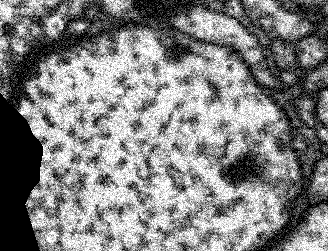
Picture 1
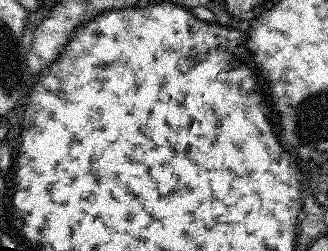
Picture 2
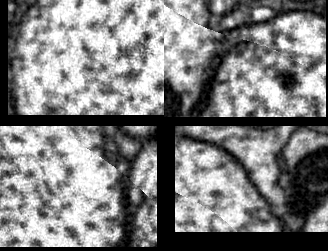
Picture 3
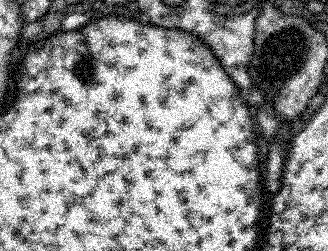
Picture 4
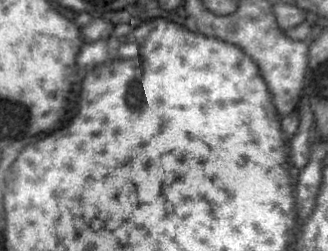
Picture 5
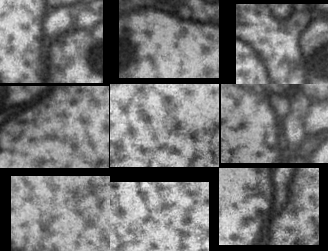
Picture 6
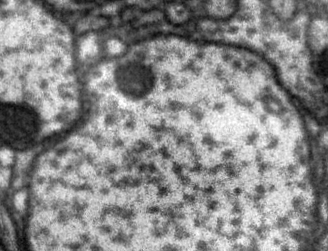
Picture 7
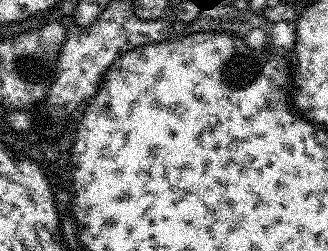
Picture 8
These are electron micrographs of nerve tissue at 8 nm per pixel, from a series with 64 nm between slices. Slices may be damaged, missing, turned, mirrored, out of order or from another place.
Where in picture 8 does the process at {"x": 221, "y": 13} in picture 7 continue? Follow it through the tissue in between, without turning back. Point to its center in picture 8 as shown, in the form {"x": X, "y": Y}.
{"x": 150, "y": 6}

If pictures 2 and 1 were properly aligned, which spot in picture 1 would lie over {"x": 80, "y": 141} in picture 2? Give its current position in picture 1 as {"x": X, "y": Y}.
{"x": 128, "y": 90}

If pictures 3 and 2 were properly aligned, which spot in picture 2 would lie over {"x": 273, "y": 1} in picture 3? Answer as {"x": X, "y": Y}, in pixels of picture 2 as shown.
{"x": 198, "y": 0}

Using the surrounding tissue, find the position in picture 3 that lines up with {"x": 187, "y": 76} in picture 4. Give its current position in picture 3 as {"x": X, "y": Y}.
{"x": 220, "y": 188}

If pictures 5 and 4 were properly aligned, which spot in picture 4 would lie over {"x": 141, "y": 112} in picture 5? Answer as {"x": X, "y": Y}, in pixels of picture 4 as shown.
{"x": 91, "y": 80}

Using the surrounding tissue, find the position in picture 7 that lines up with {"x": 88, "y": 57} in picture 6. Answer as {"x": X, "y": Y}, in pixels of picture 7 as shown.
{"x": 122, "y": 84}

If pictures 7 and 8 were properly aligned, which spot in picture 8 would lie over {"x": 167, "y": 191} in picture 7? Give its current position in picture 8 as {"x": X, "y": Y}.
{"x": 216, "y": 188}

